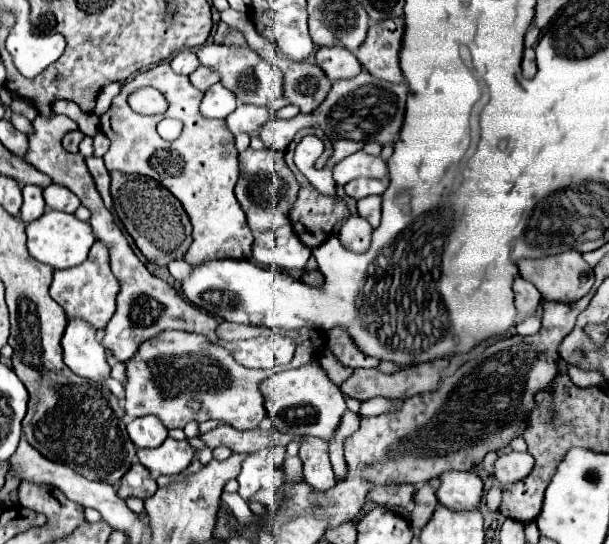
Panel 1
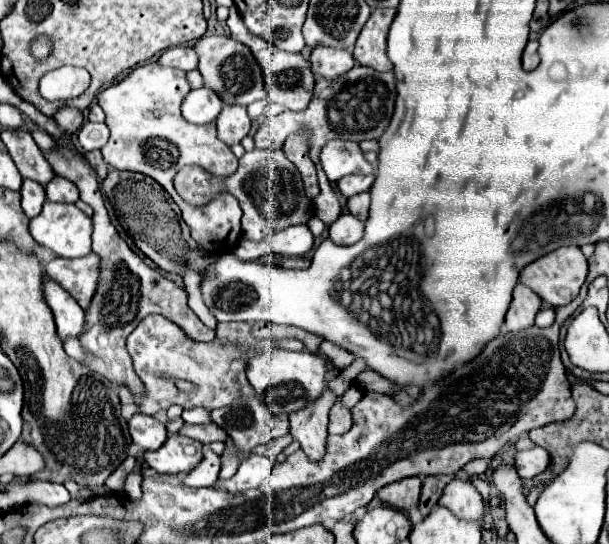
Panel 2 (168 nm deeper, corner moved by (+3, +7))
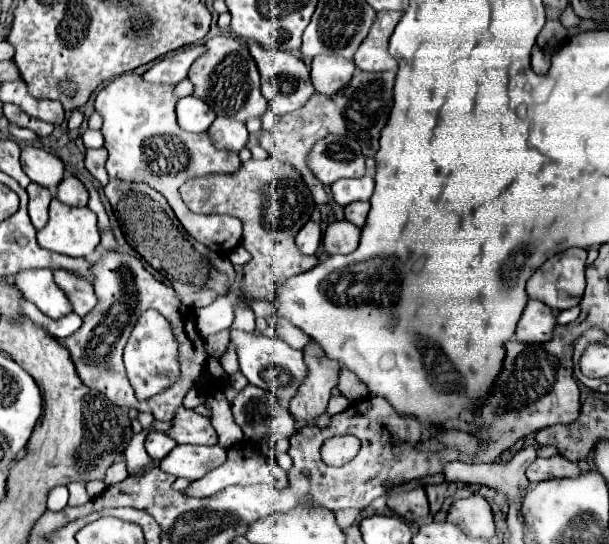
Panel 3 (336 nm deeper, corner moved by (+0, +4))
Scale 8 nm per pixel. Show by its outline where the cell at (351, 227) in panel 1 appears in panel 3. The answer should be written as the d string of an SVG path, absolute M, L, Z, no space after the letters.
M348 220L332 222L324 232L322 246L328 254L350 254L358 246L358 238L360 238L360 228L356 228Z

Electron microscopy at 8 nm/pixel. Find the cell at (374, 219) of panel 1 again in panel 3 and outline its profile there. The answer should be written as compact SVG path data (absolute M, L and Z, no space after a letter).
M352 202L352 204L348 204L348 206L344 208L344 214L346 214L346 218L348 218L354 226L362 228L364 222L366 222L368 210L370 210L370 202Z

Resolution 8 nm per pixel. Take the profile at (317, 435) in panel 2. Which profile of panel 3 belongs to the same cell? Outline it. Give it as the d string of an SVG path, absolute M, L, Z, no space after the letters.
M310 342L304 352L304 362L308 368L308 376L296 396L290 400L290 412L296 420L314 422L316 416L326 412L330 392L338 386L338 370L340 364L324 356L322 348L316 342Z

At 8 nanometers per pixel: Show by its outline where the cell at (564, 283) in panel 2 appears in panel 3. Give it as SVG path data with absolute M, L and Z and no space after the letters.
M568 248L550 260L546 260L536 274L532 274L532 280L528 280L528 296L534 300L540 300L548 304L552 310L568 310L576 304L580 304L584 294L584 268L586 268L586 250L584 248Z

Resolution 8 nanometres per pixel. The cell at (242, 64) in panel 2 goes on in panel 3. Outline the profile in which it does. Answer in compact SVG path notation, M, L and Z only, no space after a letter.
M216 36L210 38L206 46L206 54L202 54L188 72L188 80L194 84L192 96L204 100L216 116L228 116L240 122L246 122L248 118L262 118L268 106L260 90L256 62L252 60L246 44L230 36Z

